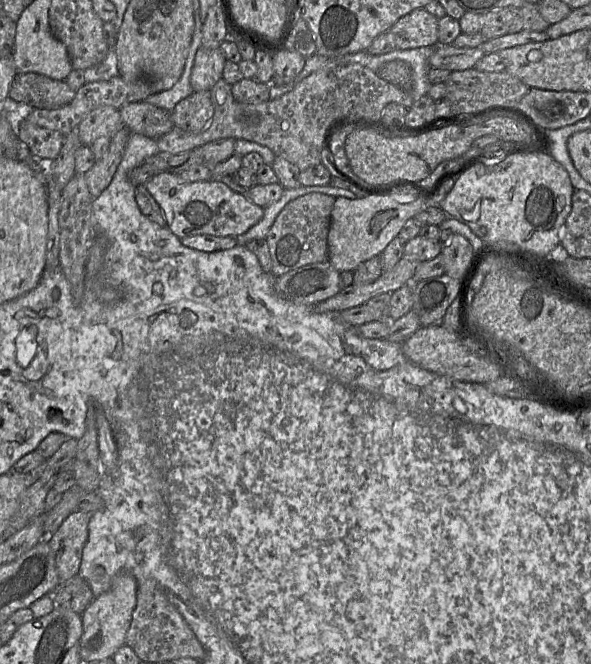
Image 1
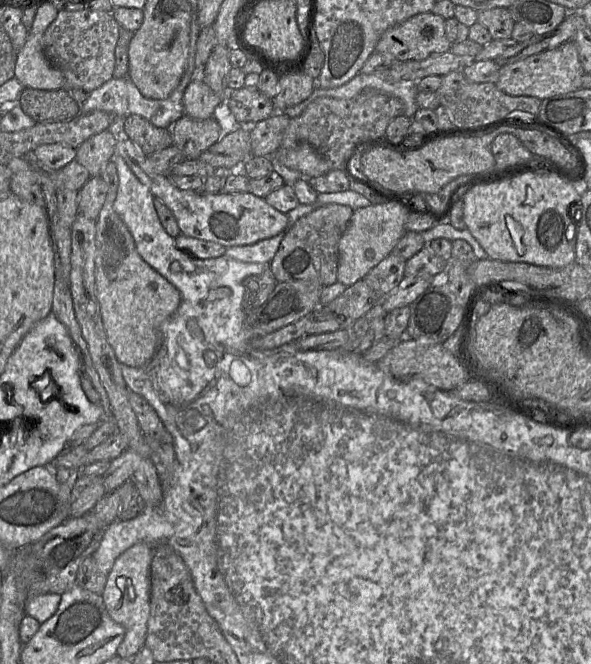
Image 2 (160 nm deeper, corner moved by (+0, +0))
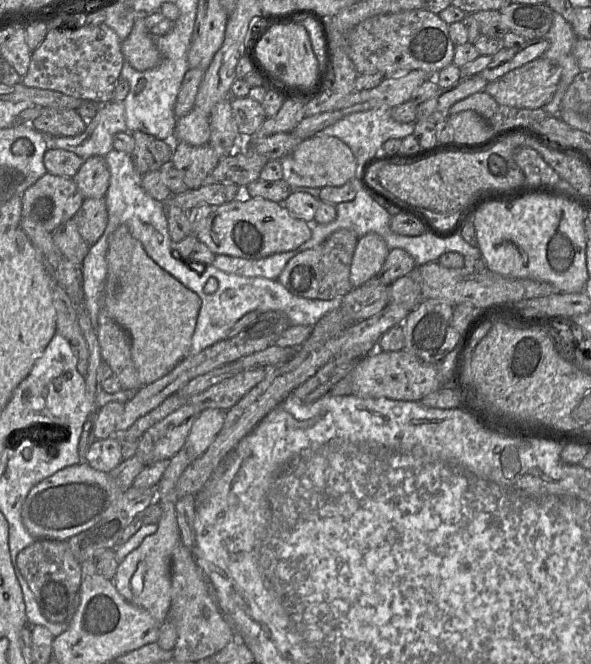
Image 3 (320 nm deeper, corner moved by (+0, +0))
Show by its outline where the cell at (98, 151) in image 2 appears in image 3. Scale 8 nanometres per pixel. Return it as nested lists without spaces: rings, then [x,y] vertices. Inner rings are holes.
[[[92,156],[84,160],[73,179],[84,199],[104,198],[110,181],[105,157]]]

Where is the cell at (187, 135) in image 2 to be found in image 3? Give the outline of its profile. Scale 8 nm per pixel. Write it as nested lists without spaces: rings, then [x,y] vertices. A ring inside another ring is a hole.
[[[178,142],[172,156],[172,164],[182,173],[188,190],[198,189],[208,183],[219,160],[208,143],[192,146],[185,142]]]

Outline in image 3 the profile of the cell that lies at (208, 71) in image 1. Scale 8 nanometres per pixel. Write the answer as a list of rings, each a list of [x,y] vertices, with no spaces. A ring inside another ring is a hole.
[[[193,108],[178,119],[174,135],[179,142],[202,146],[210,140],[210,117]]]

